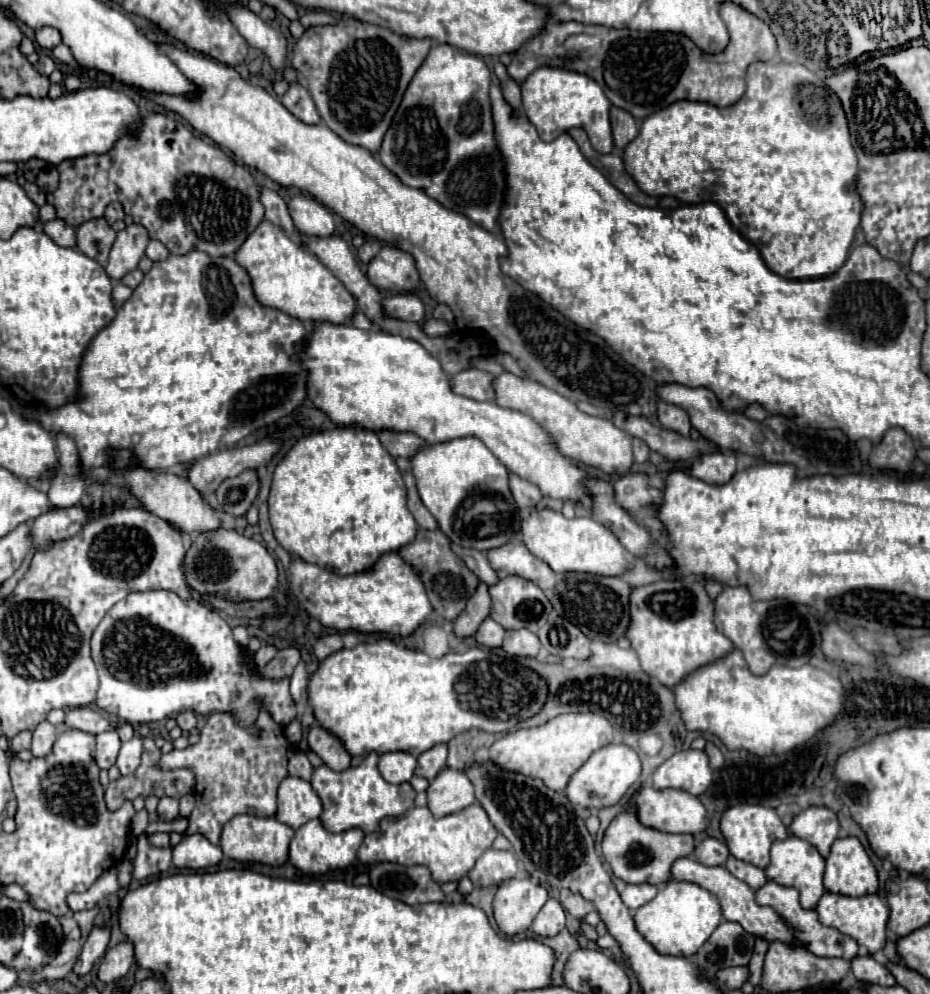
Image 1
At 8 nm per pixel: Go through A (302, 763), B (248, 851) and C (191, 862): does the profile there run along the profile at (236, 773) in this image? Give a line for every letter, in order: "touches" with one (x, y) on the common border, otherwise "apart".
A: touches (287, 762)
B: touches (240, 814)
C: touches (203, 836)

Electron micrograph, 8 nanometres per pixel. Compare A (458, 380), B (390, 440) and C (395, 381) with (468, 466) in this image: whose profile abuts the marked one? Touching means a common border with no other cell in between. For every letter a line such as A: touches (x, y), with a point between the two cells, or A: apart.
A: apart
B: touches (416, 450)
C: touches (481, 442)

